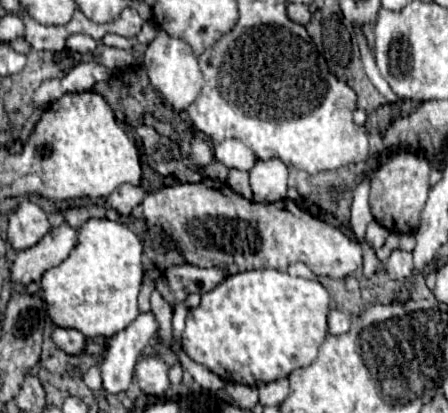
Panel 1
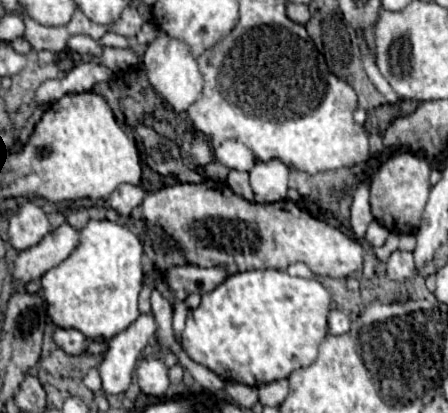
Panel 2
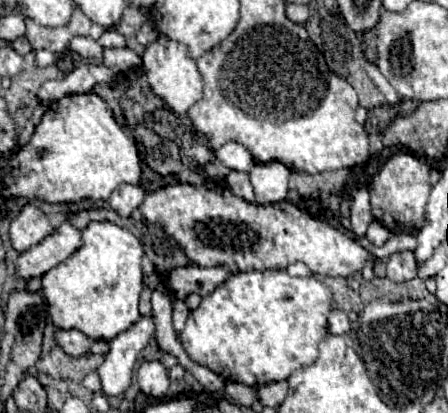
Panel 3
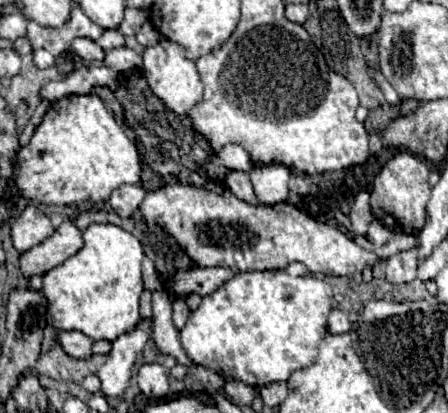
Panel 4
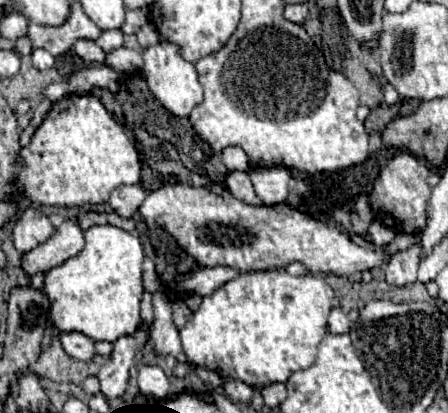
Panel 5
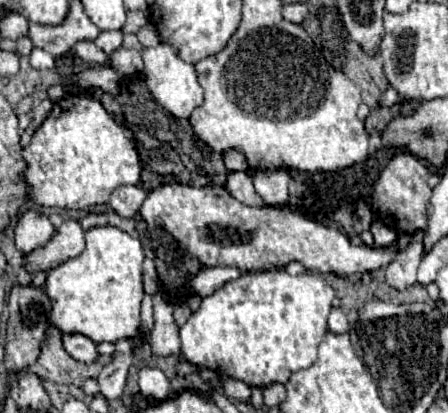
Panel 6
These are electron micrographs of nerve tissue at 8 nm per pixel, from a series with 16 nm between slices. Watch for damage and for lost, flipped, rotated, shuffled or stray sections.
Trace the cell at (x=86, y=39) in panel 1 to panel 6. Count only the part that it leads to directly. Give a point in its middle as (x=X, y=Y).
(x=87, y=51)

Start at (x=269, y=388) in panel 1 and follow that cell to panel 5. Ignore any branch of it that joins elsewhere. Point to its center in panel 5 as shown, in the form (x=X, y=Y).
(x=274, y=394)

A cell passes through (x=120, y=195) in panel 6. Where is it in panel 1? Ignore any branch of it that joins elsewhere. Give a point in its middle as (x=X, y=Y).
(x=126, y=196)

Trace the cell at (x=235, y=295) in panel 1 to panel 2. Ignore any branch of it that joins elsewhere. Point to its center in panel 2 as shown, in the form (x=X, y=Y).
(x=259, y=326)

